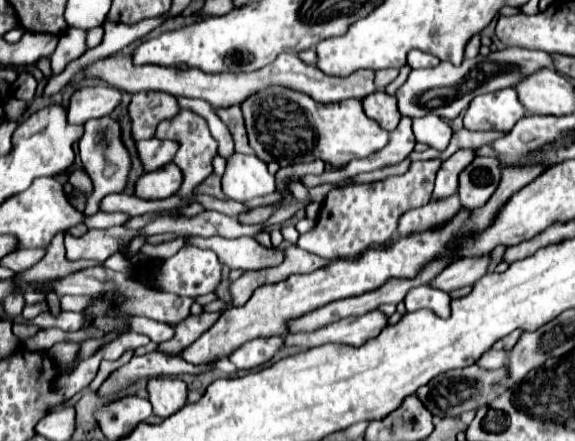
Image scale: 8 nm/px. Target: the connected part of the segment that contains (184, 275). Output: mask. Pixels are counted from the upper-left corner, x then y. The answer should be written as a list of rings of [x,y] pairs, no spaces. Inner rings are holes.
[[[182,248],[154,268],[152,276],[164,292],[196,298],[214,292],[222,278],[222,266],[212,250]]]

